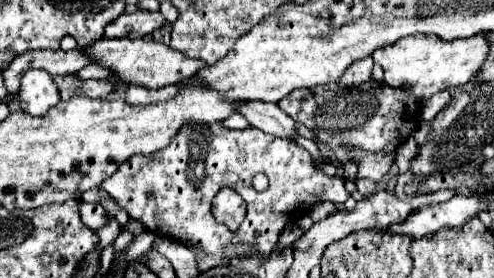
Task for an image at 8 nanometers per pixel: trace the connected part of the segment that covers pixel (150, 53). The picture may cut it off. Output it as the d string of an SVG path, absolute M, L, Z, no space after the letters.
M97 39L93 47L89 49L91 55L95 55L95 61L99 65L113 69L113 79L119 79L119 83L143 83L143 87L165 87L165 85L179 85L183 79L195 75L195 71L203 69L201 59L189 59L181 51L167 47L157 41L145 41L145 39Z

